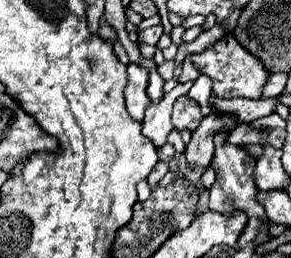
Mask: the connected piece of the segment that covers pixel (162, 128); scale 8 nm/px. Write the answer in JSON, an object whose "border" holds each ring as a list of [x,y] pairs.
{"border":[[[194,81],[185,82],[183,85],[177,85],[171,93],[165,93],[161,97],[161,101],[153,101],[147,111],[145,111],[145,119],[143,119],[143,135],[151,139],[151,143],[155,147],[161,147],[167,141],[167,135],[173,129],[171,123],[171,109],[173,103],[179,95],[185,95],[193,86]]]}

